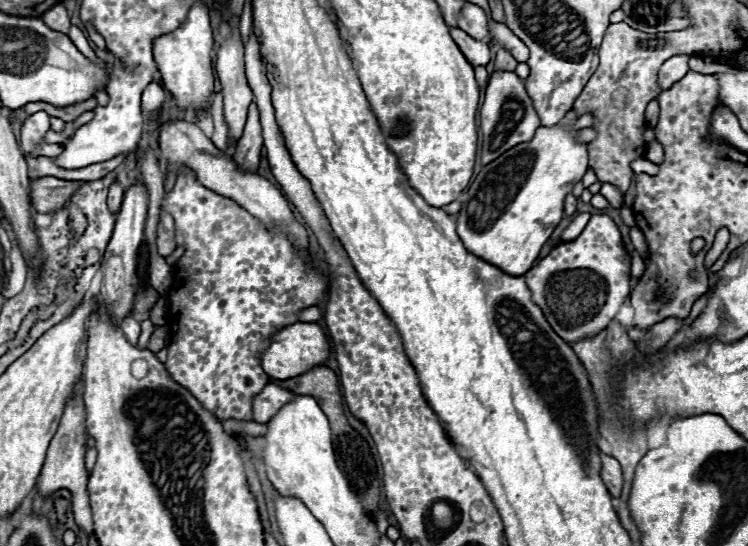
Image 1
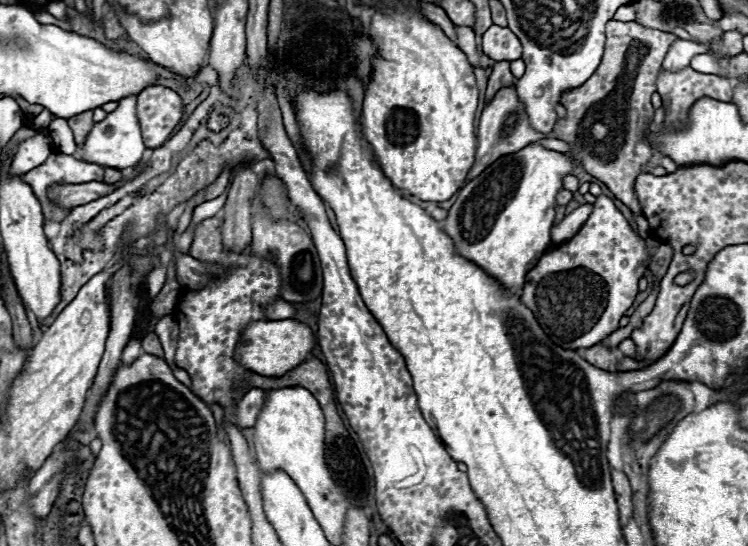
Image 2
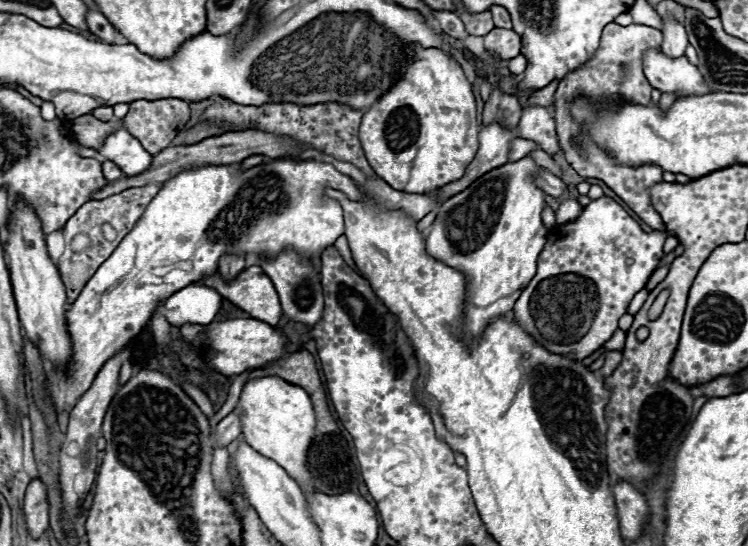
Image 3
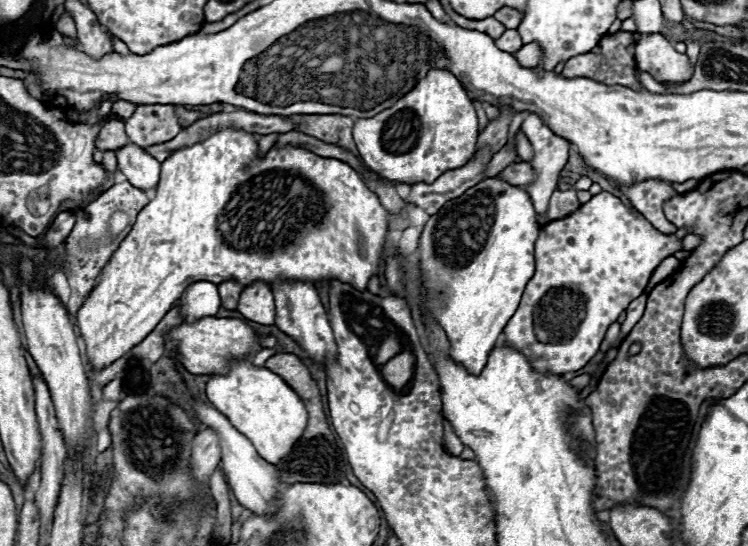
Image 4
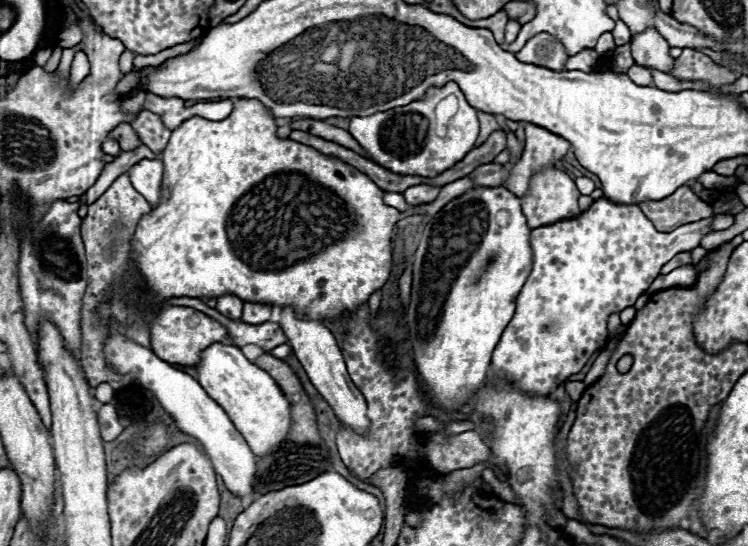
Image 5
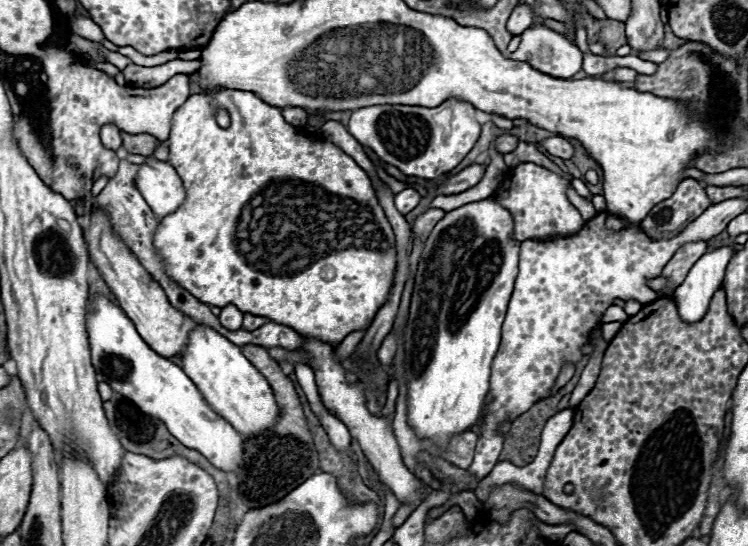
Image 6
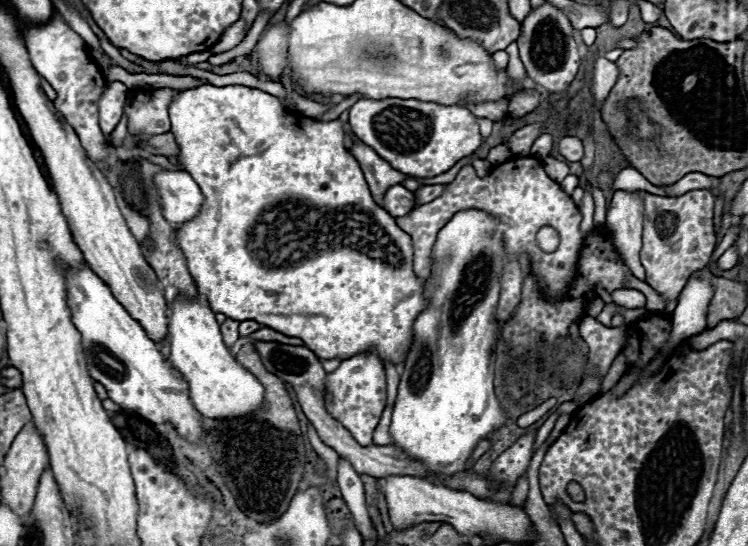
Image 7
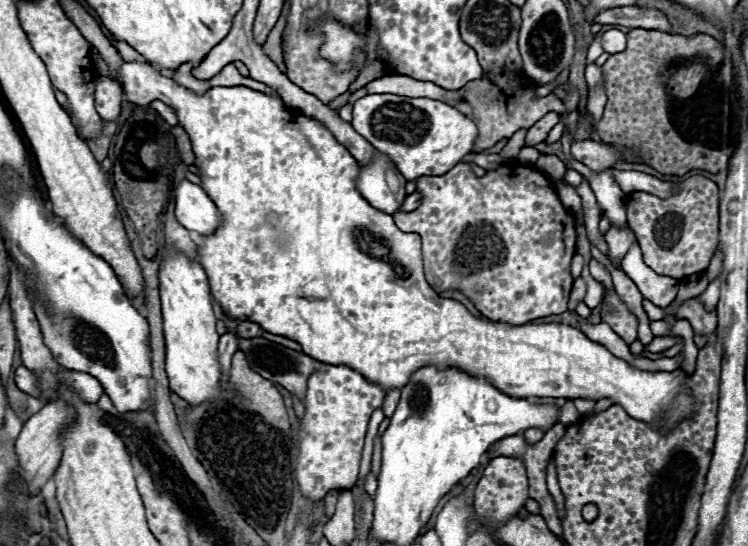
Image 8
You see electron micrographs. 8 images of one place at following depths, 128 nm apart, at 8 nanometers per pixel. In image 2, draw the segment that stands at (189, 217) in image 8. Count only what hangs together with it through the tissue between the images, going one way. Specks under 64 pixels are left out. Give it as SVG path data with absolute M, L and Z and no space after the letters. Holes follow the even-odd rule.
M128 96L124 100L118 100L118 108L92 128L92 132L88 134L88 138L80 150L84 154L84 158L82 158L84 162L120 168L120 170L136 166L142 160L142 154L146 150L142 136L140 136L140 124L136 118L136 96Z

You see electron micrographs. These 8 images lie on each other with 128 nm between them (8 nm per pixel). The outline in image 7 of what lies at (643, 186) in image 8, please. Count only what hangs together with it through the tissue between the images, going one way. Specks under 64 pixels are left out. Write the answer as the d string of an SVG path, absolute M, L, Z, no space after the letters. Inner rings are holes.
M690 172L682 180L678 180L676 184L662 184L660 188L666 190L666 196L676 198L676 196L682 196L690 190L700 190L700 188L712 190L716 184L718 184L718 178L714 178L714 176L704 176L700 172Z

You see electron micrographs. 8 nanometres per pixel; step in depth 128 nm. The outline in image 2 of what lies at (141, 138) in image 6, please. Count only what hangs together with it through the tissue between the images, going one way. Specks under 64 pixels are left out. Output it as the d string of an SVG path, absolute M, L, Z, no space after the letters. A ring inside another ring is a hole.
M88 110L88 112L82 112L80 116L72 116L72 118L68 118L68 124L70 124L72 132L74 132L76 144L82 146L96 122L92 120L92 110Z

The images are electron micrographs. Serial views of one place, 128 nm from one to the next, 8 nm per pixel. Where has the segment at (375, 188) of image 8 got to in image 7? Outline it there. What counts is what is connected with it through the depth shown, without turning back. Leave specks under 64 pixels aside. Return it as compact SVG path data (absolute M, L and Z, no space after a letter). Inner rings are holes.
M394 184L386 190L382 208L392 216L404 216L404 212L410 212L414 208L414 192L406 190L402 184Z

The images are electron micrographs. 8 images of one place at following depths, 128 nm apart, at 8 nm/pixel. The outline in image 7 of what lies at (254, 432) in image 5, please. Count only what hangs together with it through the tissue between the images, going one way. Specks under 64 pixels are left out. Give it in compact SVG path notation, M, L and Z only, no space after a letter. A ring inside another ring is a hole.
M186 296L174 298L174 302L168 308L168 340L168 362L180 374L180 378L186 380L190 400L202 416L244 416L262 404L262 384L248 370L244 370L230 354L230 350L224 346L214 312L202 296L198 296L196 300L190 300Z

